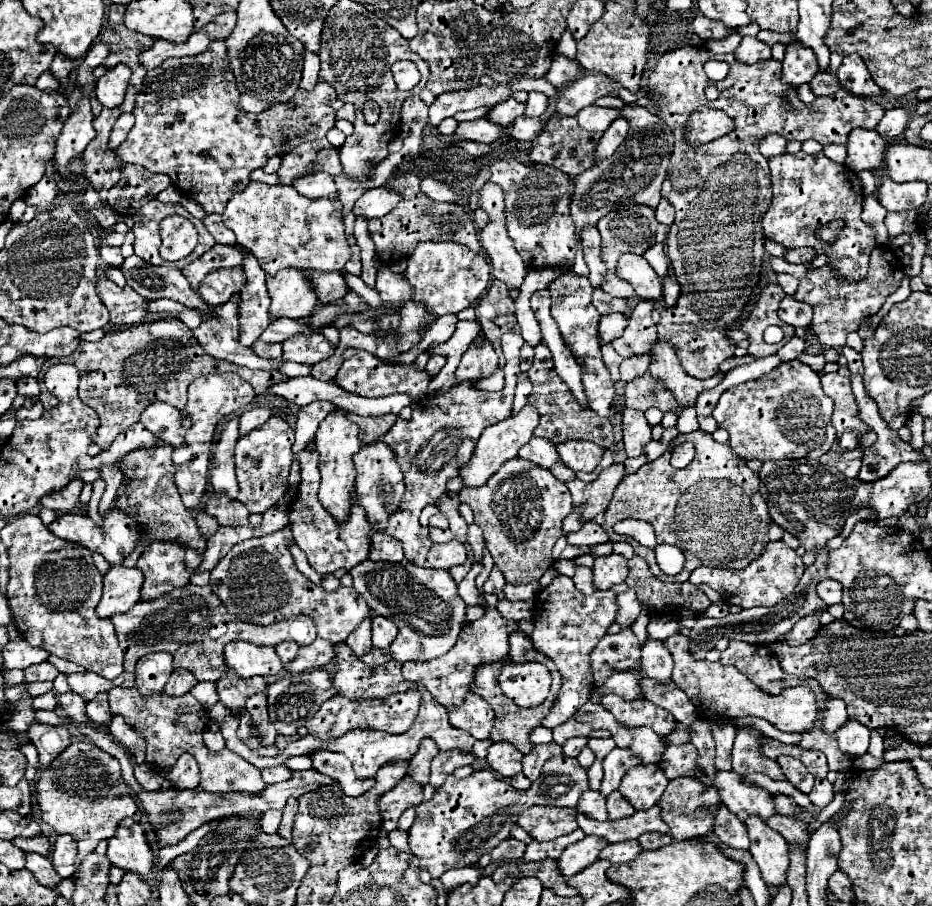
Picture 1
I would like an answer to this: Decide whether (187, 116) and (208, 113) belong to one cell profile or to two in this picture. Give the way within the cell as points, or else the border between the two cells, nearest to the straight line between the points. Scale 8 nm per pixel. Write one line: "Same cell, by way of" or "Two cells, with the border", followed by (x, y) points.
Same cell, by way of (198, 112)

